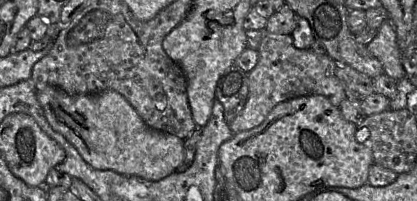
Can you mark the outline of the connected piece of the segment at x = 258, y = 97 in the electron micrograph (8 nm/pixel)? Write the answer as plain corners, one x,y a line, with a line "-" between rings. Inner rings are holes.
265,33
258,51
258,62
248,73
248,97
243,110
229,125
234,134
260,125
281,102
301,96
323,95
339,107
345,100
345,91
336,76
336,62
326,55
309,49
297,49
292,35

